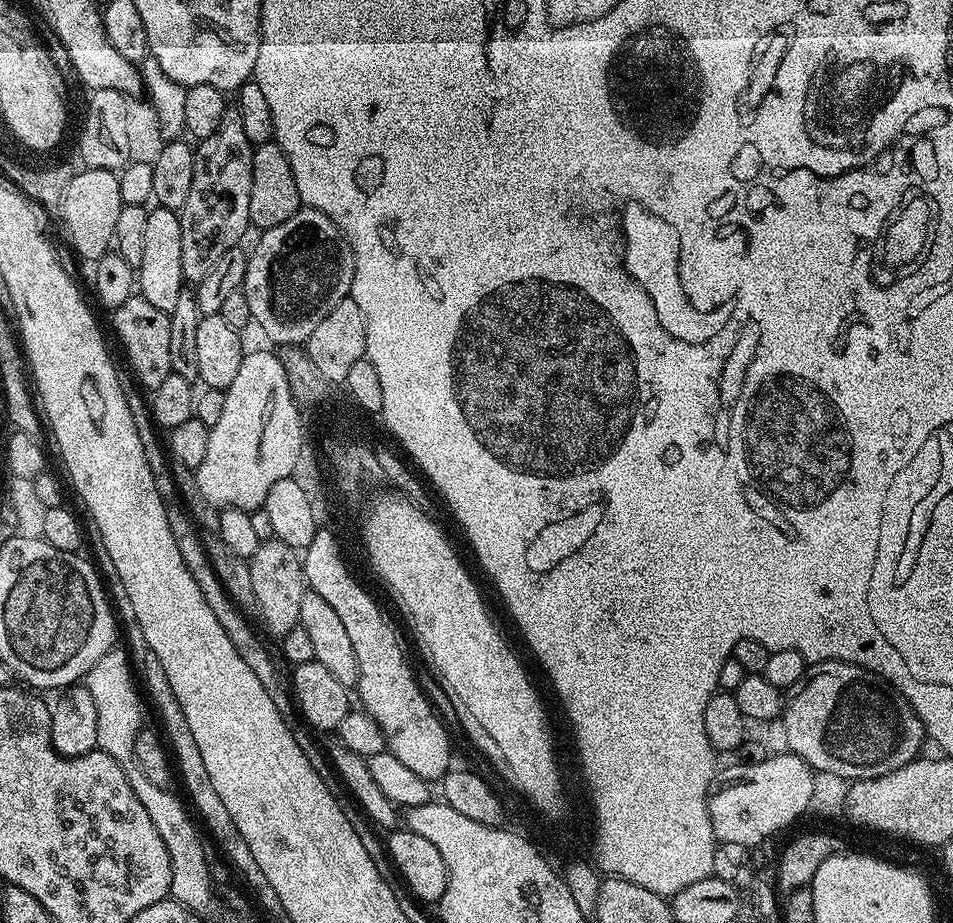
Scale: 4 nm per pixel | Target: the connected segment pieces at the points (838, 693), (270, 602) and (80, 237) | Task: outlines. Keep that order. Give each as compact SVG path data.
M818 660L809 663L804 669L802 678L798 678L798 682L794 682L794 686L787 689L786 699L783 701L782 719L786 728L787 751L794 756L801 756L808 763L808 767L817 773L829 772L830 774L838 774L839 778L844 778L849 782L878 778L879 776L886 775L888 772L893 772L902 766L906 766L910 761L917 759L921 755L920 747L926 744L926 729L922 726L918 714L910 706L908 696L903 691L902 693L898 691L900 690L889 686L880 677L872 672L864 671L856 664L847 664L841 660Z
M273 538L261 542L256 553L248 560L248 565L250 578L254 582L256 608L264 619L264 628L270 635L282 638L300 623L302 594L306 590L301 553L286 546L286 542Z
M95 168L88 176L79 176L76 184L68 187L66 224L70 230L67 243L84 260L95 262L108 255L116 238L118 214L124 207L122 194L118 190L119 175L111 168Z

